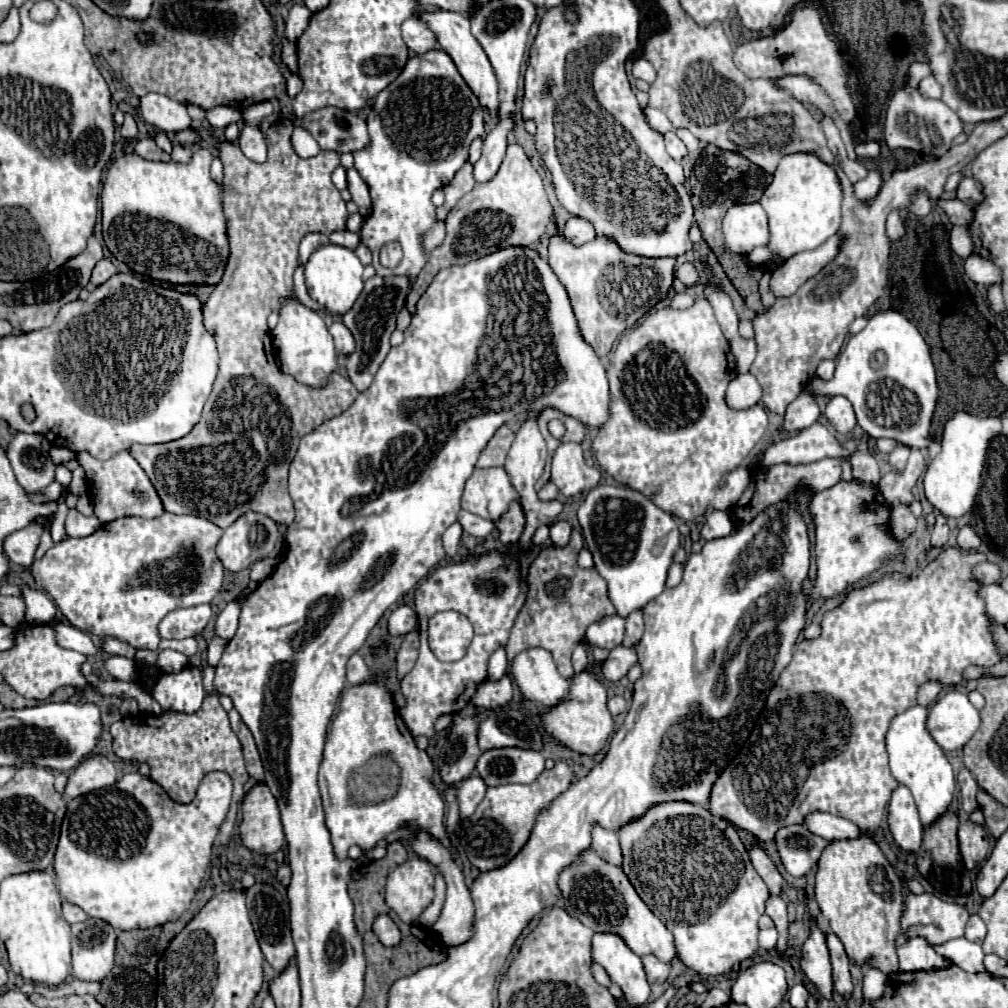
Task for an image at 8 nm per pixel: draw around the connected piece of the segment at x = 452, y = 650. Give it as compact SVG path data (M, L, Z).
M438 612L428 622L428 642L442 662L460 660L472 640L472 624L458 612Z

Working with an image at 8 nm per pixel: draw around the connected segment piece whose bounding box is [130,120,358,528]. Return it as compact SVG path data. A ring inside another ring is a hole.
M290 120L272 124L268 128L268 160L264 164L248 160L238 144L220 144L220 160L224 164L224 214L228 220L230 256L222 280L214 286L208 302L204 304L204 326L216 338L220 372L214 390L204 406L202 420L188 436L166 444L134 444L130 448L130 454L138 460L154 484L166 512L198 514L200 518L206 518L220 528L228 528L234 520L238 520L238 516L246 512L258 512L270 516L280 526L290 526L294 520L294 506L288 496L286 478L300 438L326 420L346 412L346 408L350 408L358 396L352 382L340 372L334 372L330 376L330 384L322 390L300 386L292 376L286 376L276 364L276 350L266 326L268 314L278 310L288 294L294 294L292 276L298 268L300 240L310 232L322 232L328 236L332 232L344 230L344 222L348 218L346 202L330 180L332 170L340 164L340 156L336 152L320 150L318 156L304 160L292 150L290 134Z

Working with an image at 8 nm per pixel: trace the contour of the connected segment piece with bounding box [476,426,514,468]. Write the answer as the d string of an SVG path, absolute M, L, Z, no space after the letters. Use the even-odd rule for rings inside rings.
M508 426L498 428L498 432L494 434L494 438L488 442L488 446L482 450L476 466L478 468L496 468L496 466L504 466L506 454L510 450L514 442L514 432Z

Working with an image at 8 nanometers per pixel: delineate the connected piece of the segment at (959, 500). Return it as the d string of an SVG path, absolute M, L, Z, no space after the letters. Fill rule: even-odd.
M956 412L946 422L944 436L942 436L942 450L928 464L928 470L924 474L926 500L932 504L932 508L940 510L946 518L960 518L972 510L980 488L980 476L984 470L986 450L990 446L990 440L994 436L1004 435L1002 419L1003 417L978 418L966 412Z

